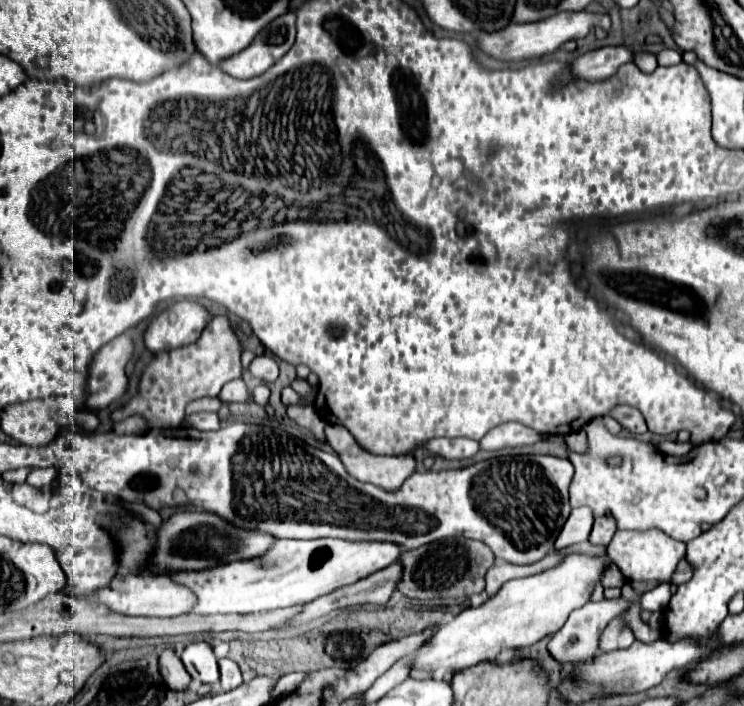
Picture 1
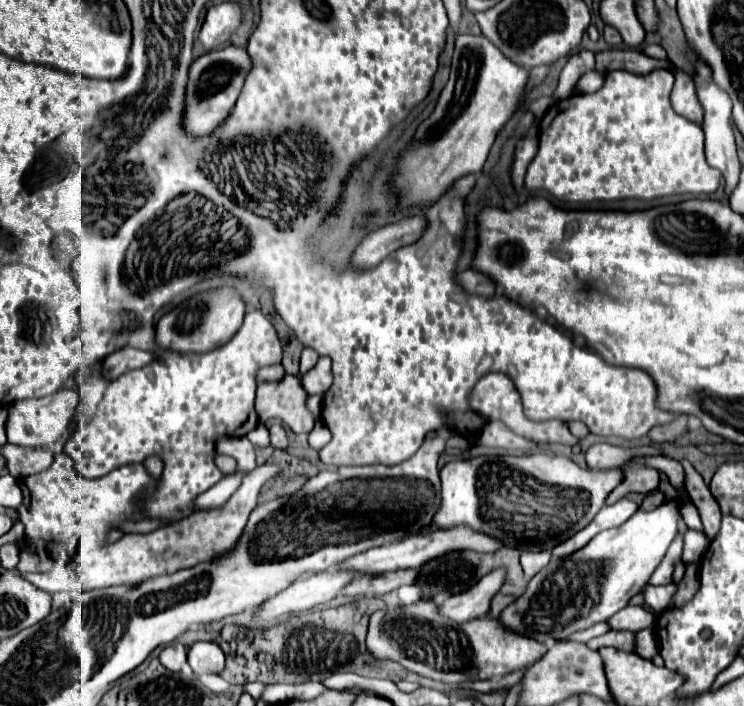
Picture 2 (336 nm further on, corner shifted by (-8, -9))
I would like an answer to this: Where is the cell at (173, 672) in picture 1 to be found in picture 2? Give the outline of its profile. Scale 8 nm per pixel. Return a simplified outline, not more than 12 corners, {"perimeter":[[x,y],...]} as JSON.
{"perimeter":[[168,644],[160,652],[160,662],[168,670],[180,670],[186,662],[182,644]]}

